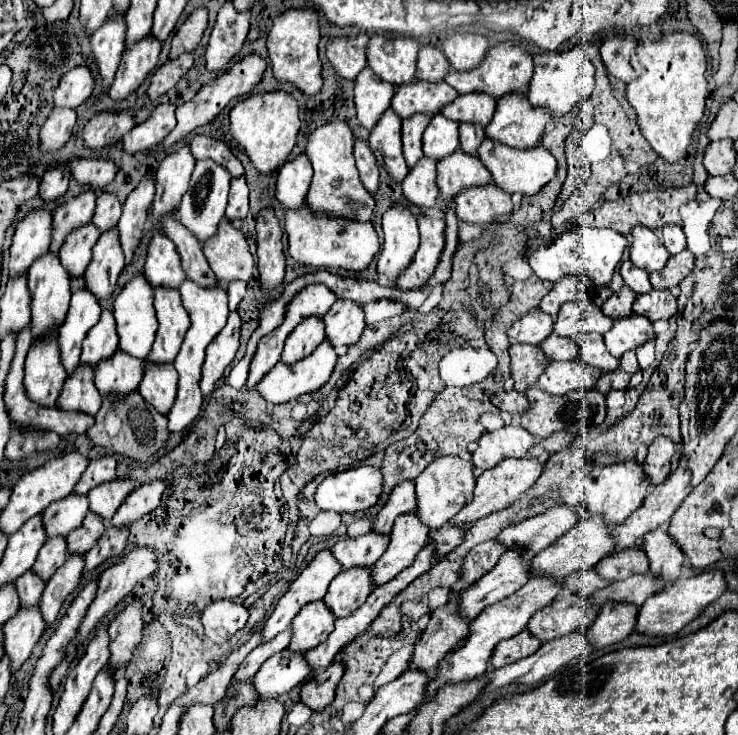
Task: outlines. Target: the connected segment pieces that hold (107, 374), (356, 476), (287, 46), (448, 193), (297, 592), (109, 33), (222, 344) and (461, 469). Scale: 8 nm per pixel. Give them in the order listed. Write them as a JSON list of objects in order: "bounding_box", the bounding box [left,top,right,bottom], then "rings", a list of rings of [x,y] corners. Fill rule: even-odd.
[{"bounding_box":[94,348,142,396],"rings":[[[118,348],[110,360],[102,360],[102,364],[98,364],[94,382],[102,396],[126,396],[138,388],[142,376],[142,360],[126,356],[126,352]]]},{"bounding_box":[314,466,382,512],"rings":[[[358,466],[328,474],[314,492],[320,510],[362,512],[378,502],[382,492],[382,474],[374,466]]]},{"bounding_box":[268,8,322,96],"rings":[[[288,8],[272,24],[268,32],[268,52],[274,76],[280,82],[290,82],[298,86],[304,94],[312,96],[322,88],[318,42],[320,42],[320,12],[314,8]]]},{"bounding_box":[438,152,490,204],"rings":[[[452,152],[446,160],[438,162],[438,188],[440,204],[454,198],[462,188],[482,186],[490,182],[490,172],[476,156],[466,156],[464,152]]]},{"bounding_box":[264,550,342,642],"rings":[[[330,550],[318,552],[314,560],[290,584],[288,592],[278,600],[274,612],[264,624],[264,640],[268,642],[278,632],[286,630],[304,604],[324,598],[332,578],[338,572],[342,572],[342,566],[338,564],[338,560],[334,560],[334,554]]]},{"bounding_box":[92,14,126,86],"rings":[[[110,14],[106,24],[92,34],[92,52],[98,62],[98,72],[104,78],[104,84],[110,86],[114,80],[114,72],[118,68],[118,60],[122,58],[126,40],[126,16]]]},{"bounding_box":[200,312,240,396],"rings":[[[230,312],[222,332],[206,348],[206,360],[202,366],[202,382],[200,382],[204,396],[208,396],[214,390],[214,384],[222,378],[224,368],[232,362],[240,346],[238,338],[240,338],[240,316],[238,312]]]},{"bounding_box":[414,456,476,530],"rings":[[[440,456],[414,482],[418,494],[416,512],[422,518],[422,522],[426,522],[432,530],[438,530],[452,516],[456,516],[464,508],[464,504],[472,500],[476,476],[474,476],[474,466],[468,460],[462,460],[458,456]]]}]

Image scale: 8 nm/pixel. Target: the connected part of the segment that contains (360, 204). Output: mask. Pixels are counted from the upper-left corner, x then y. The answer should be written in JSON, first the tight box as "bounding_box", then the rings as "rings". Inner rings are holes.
{"bounding_box":[306,120,374,222],"rings":[[[338,120],[326,122],[324,126],[316,128],[308,136],[306,154],[312,160],[314,178],[312,178],[310,192],[308,192],[306,200],[308,200],[310,208],[314,208],[318,212],[366,222],[372,218],[374,198],[370,196],[370,192],[366,192],[366,188],[362,188],[358,170],[356,170],[356,162],[352,156],[352,144],[354,144],[352,130],[344,122],[338,122]]]}

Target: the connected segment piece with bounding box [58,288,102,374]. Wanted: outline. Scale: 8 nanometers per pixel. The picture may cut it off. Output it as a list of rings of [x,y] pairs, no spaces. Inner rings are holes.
[[[80,288],[72,294],[70,308],[66,314],[64,324],[60,326],[60,352],[62,352],[62,364],[68,370],[68,374],[74,372],[74,368],[80,362],[82,352],[82,340],[86,338],[88,330],[100,320],[100,304],[98,298],[94,298],[92,292],[86,292],[86,288]]]

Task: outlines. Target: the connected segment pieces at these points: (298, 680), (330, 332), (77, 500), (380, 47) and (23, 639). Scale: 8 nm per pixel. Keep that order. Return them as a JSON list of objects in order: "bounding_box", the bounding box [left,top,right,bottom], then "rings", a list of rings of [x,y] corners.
[{"bounding_box":[254,650,312,698],"rings":[[[282,650],[262,664],[254,676],[254,686],[260,698],[278,698],[280,694],[290,692],[294,686],[302,684],[310,672],[312,668],[304,654],[294,656],[292,652]]]},{"bounding_box":[322,300,366,346],"rings":[[[336,300],[322,320],[326,324],[326,338],[332,346],[356,344],[366,326],[362,308],[348,300]]]},{"bounding_box":[42,492,88,538],"rings":[[[72,492],[72,496],[66,496],[66,500],[56,500],[46,508],[42,514],[44,528],[48,538],[54,536],[68,536],[70,530],[78,528],[88,512],[88,500],[86,496],[78,496]]]},{"bounding_box":[366,34,418,84],"rings":[[[372,34],[366,44],[368,66],[378,78],[390,84],[408,84],[414,80],[418,42],[404,36]]]},{"bounding_box":[4,608,46,670],"rings":[[[18,608],[14,618],[4,624],[4,650],[12,658],[12,670],[18,670],[32,654],[34,644],[42,636],[46,620],[38,608]]]}]

